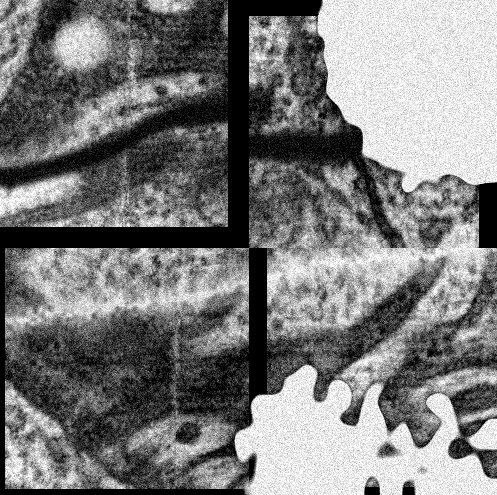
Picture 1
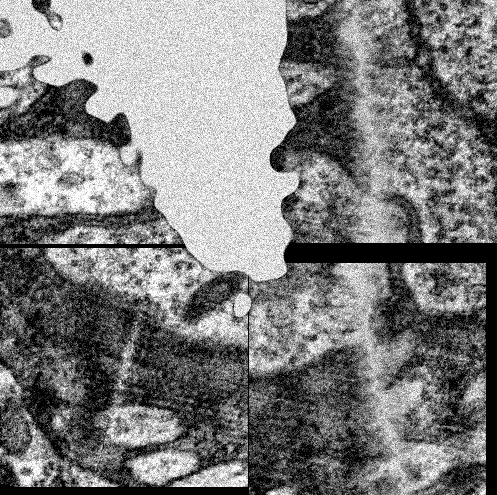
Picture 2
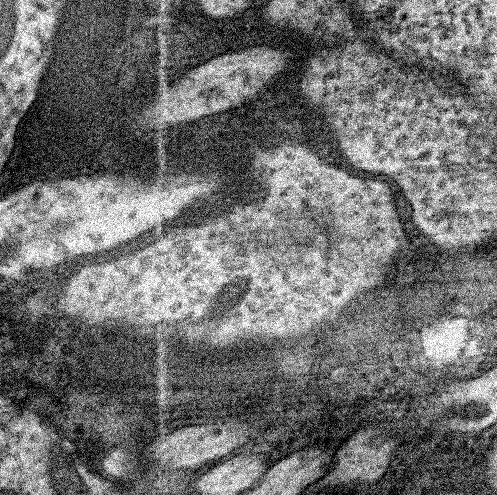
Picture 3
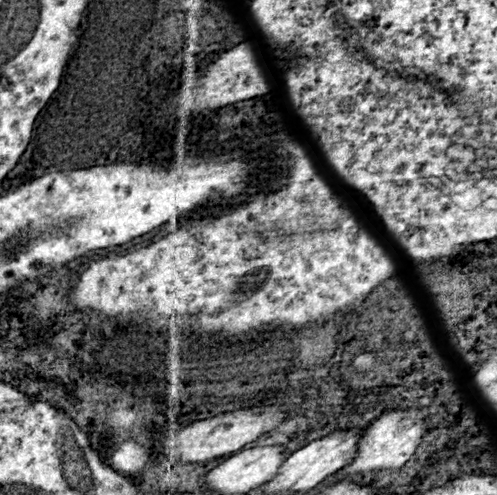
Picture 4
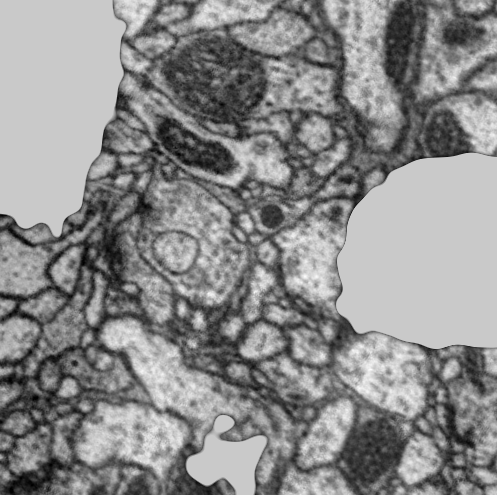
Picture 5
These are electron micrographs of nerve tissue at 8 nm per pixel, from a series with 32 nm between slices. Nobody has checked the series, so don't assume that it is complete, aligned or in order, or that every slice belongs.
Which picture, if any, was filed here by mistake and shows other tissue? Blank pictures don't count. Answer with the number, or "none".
5

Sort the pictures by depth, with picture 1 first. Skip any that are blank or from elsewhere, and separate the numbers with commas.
1, 2, 3, 4

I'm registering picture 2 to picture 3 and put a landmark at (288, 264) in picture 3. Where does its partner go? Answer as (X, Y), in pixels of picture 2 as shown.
(272, 298)

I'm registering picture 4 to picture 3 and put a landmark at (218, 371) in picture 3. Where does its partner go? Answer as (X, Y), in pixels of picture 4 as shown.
(232, 364)

